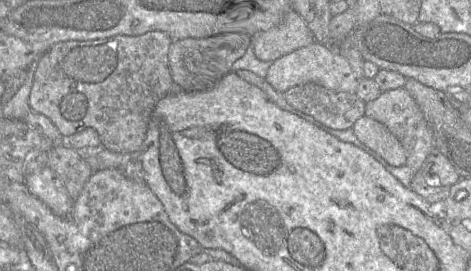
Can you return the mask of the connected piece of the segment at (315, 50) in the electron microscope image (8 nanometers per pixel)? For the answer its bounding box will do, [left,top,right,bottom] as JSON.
[266,41,358,93]

